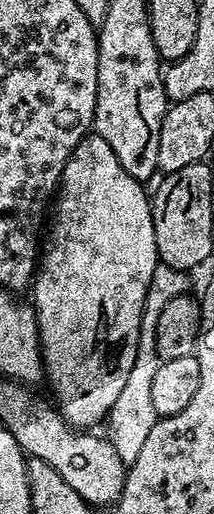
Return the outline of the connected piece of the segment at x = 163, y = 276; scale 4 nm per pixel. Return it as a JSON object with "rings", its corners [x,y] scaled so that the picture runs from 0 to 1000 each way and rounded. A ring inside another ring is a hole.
{"rings":[[[743,527],[696,551],[696,566],[678,574],[678,597],[659,613],[640,698],[621,698],[621,716],[603,722],[603,737],[565,761],[565,770],[547,774],[547,784],[528,784],[491,813],[491,829],[500,827],[491,848],[528,862],[547,885],[565,885],[575,903],[598,909],[640,893],[659,870],[678,870],[678,854],[696,848],[696,839],[715,839],[734,817],[734,805],[715,796],[715,730],[734,730],[734,714],[748,706],[724,673],[734,619],[771,599],[771,589],[790,589],[790,582],[860,576],[855,547],[836,539],[850,537],[799,527]]]}

